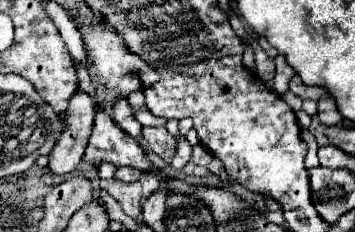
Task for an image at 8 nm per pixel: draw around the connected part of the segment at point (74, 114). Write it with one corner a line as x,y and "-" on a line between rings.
77,92
65,112
65,128
49,154
49,170
53,174
69,174
83,158
89,134
93,130
95,102
89,94

